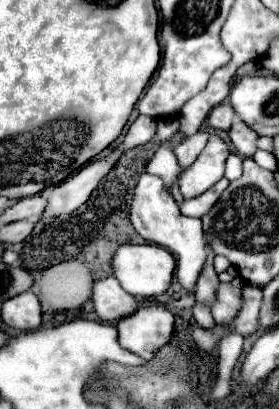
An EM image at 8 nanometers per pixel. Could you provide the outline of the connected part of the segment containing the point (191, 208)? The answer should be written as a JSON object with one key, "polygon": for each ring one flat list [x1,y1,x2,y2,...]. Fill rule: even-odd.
{"polygon":[[221,178,219,184,215,184,213,188,209,188,207,192,203,192,201,196,195,196,195,198,189,198,189,200,183,200,179,204,179,210,183,216,203,216,203,212,209,212,211,204,215,204,215,200,219,198,219,192,223,192,223,188,227,188,229,180,227,178]]}

